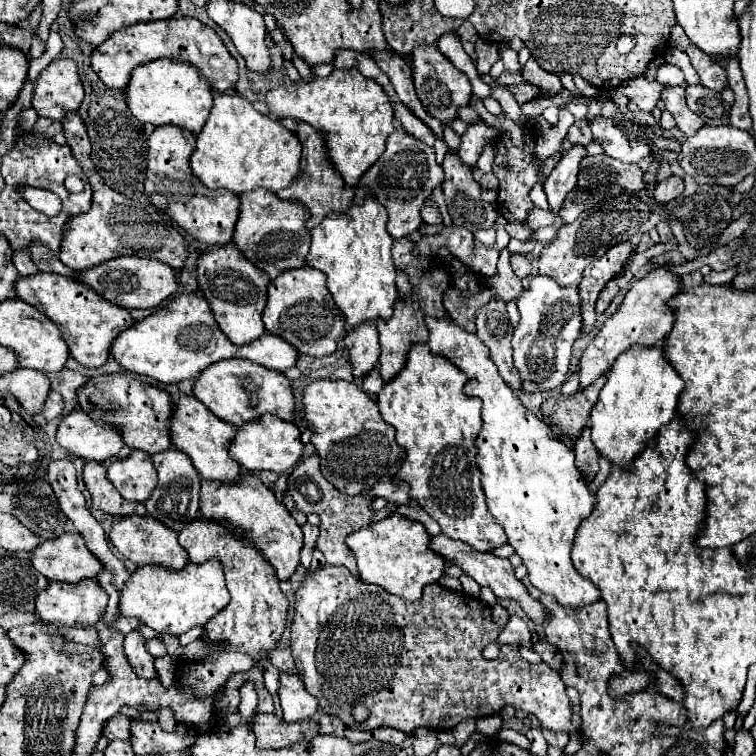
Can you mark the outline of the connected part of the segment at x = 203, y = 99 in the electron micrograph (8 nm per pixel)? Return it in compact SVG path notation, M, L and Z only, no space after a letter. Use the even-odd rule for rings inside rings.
M159 58L145 62L137 66L137 70L133 70L127 84L127 106L131 114L143 124L173 124L193 134L199 134L213 106L213 90L205 76L195 70L195 66L169 58Z

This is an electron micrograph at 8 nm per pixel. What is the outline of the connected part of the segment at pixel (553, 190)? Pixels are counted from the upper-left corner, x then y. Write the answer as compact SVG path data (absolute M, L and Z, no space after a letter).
M575 144L567 150L567 154L559 160L559 164L553 168L551 176L545 180L543 188L549 200L549 206L553 212L557 212L567 196L577 184L577 174L579 174L579 164L585 158L587 150L581 144Z

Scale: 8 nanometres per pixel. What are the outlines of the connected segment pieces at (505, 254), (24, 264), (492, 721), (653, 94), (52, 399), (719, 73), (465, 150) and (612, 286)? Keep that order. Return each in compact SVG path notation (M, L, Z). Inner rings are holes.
M507 248L501 250L499 266L497 266L497 278L489 280L489 286L495 290L495 296L501 298L505 304L509 304L511 300L517 300L525 292L521 280L515 276L515 272L511 268L511 256L513 254Z
M15 252L15 254L13 254L13 264L15 264L15 268L19 270L19 274L21 274L23 278L33 276L33 274L37 274L37 272L39 272L39 270L37 270L37 266L35 266L35 262L31 260L31 256L29 256L29 254Z
M493 714L493 716L477 720L477 732L485 734L485 736L495 736L495 732L499 728L501 728L501 716L499 714Z
M642 76L627 80L621 87L623 94L642 110L653 111L661 92L666 88L657 81L648 82Z
M49 392L47 402L45 402L45 408L43 408L41 414L43 414L47 420L53 420L53 418L61 416L61 412L63 412L63 396L61 396L59 392Z
M689 46L687 48L687 56L691 58L693 68L699 72L701 76L701 84L711 88L711 90L721 90L727 84L727 72L723 70L723 66L719 66L713 58L709 58L705 52L701 52L697 46Z
M477 120L473 124L467 124L467 132L461 136L461 148L459 148L459 156L465 164L475 166L483 148L493 142L497 130L487 126L483 120Z
M611 280L603 290L601 290L601 294L599 294L599 300L597 300L597 312L603 312L607 306L609 306L609 302L613 300L613 296L619 292L619 288L617 288L617 284L615 284L615 280Z

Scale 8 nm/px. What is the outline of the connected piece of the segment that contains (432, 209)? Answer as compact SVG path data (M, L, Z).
M425 202L425 210L421 214L423 214L425 224L439 224L441 222L439 210L437 210L437 206L433 202Z

